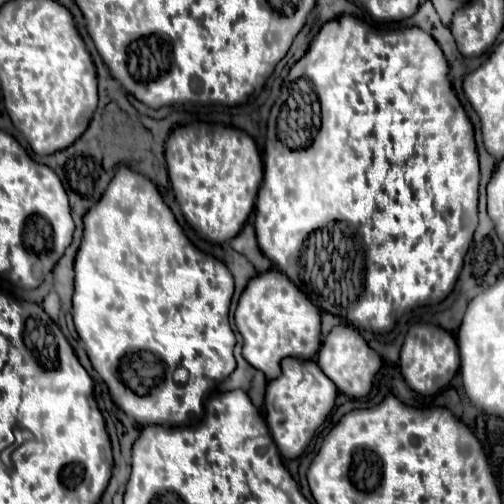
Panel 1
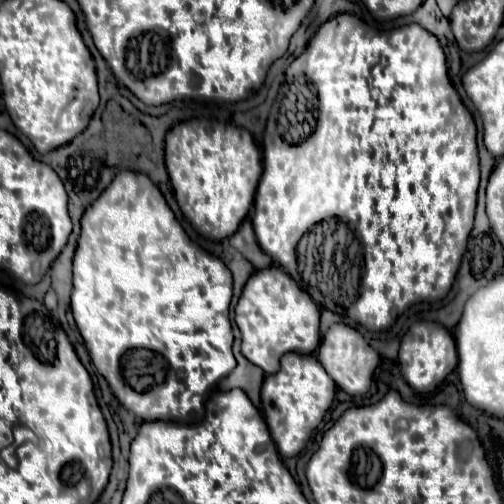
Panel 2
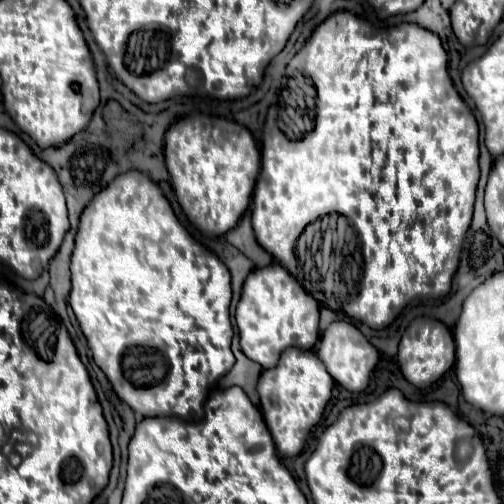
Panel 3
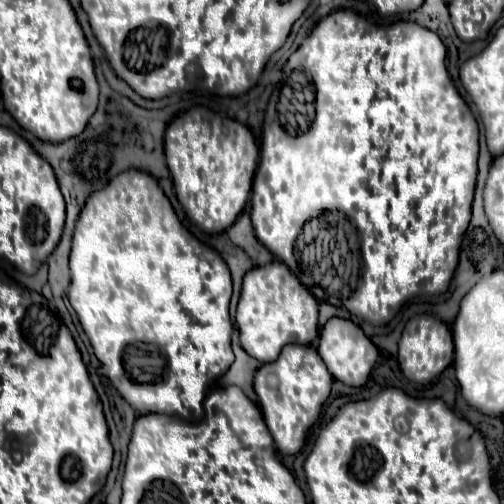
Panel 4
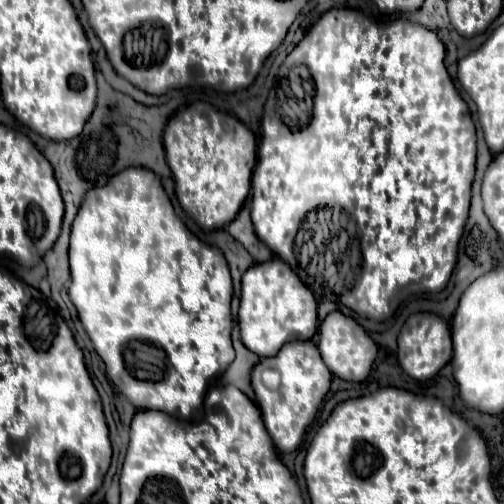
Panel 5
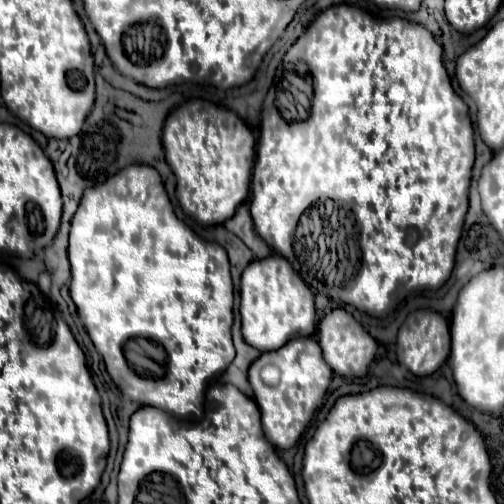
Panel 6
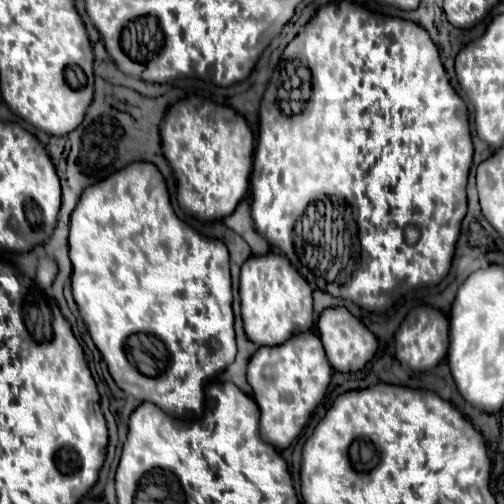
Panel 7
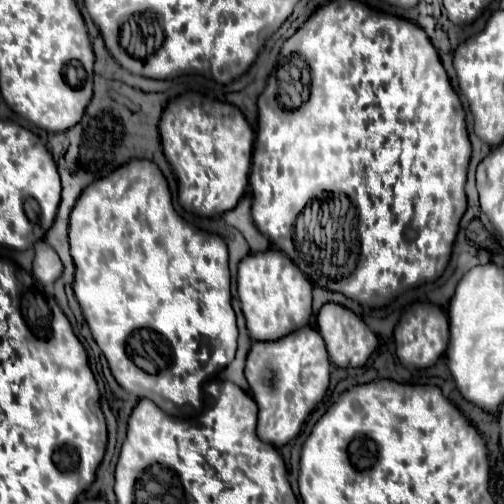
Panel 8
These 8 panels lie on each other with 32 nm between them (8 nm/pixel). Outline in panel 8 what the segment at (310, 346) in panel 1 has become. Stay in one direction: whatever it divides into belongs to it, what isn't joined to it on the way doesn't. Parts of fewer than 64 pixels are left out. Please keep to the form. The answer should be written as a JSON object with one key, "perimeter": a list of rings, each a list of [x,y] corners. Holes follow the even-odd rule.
{"perimeter":[[[280,250],[250,252],[238,264],[238,298],[254,340],[276,340],[284,334],[310,324],[312,314],[312,284],[300,268]]]}

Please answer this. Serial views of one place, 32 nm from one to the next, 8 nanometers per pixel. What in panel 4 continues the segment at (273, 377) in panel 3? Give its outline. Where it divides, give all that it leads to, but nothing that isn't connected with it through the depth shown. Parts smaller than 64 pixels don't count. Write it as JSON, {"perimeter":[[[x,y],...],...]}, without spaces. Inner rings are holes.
{"perimeter":[[[286,344],[272,364],[262,364],[254,376],[254,390],[262,408],[264,422],[274,438],[274,444],[280,454],[296,454],[302,444],[308,428],[316,422],[324,400],[330,394],[332,374],[322,362],[318,350],[310,344]],[[268,374],[276,378],[270,382]]]}

